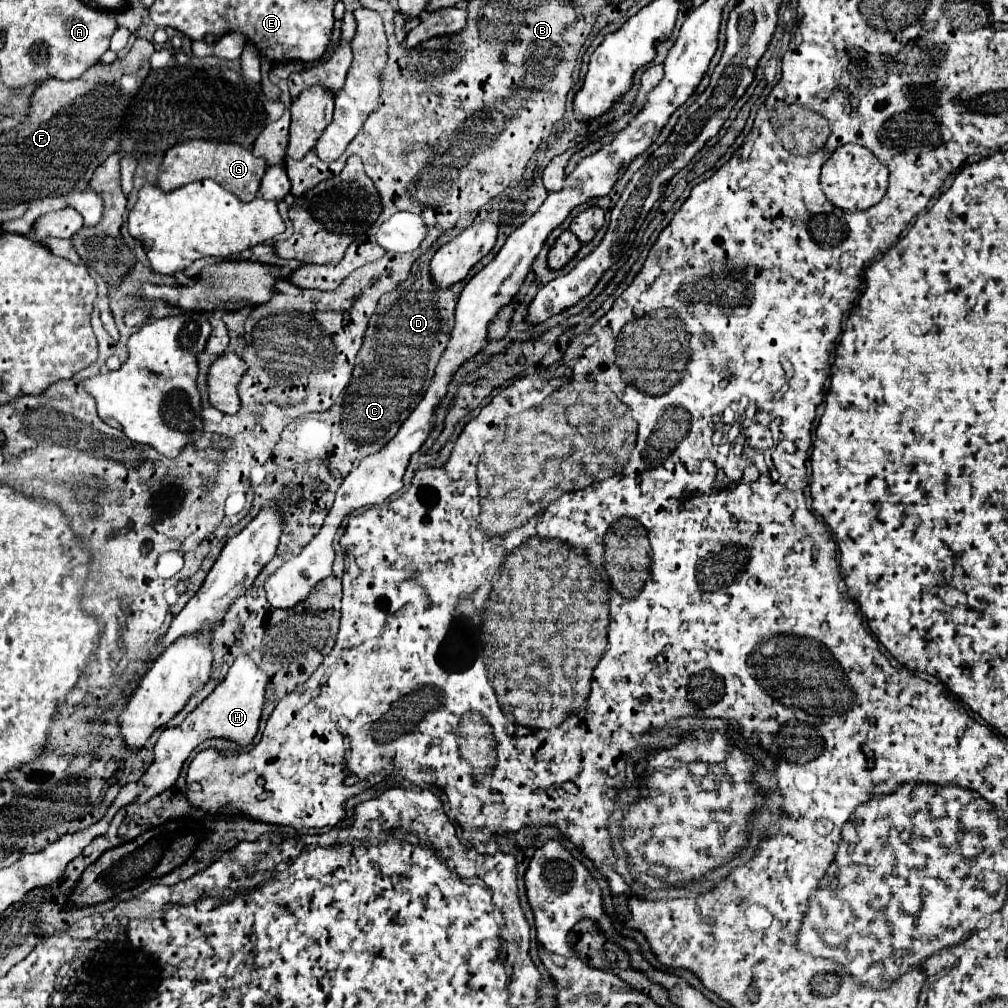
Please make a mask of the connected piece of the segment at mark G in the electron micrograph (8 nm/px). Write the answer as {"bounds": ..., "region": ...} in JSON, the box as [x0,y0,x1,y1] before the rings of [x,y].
{"bounds":[158,139,266,201],"region":[[[192,139],[174,145],[172,149],[166,151],[158,173],[158,187],[162,187],[164,191],[172,191],[176,187],[182,187],[198,179],[214,179],[218,185],[234,193],[240,201],[252,201],[258,193],[264,171],[266,171],[266,161],[262,157],[256,157],[250,149],[238,143]]]}

